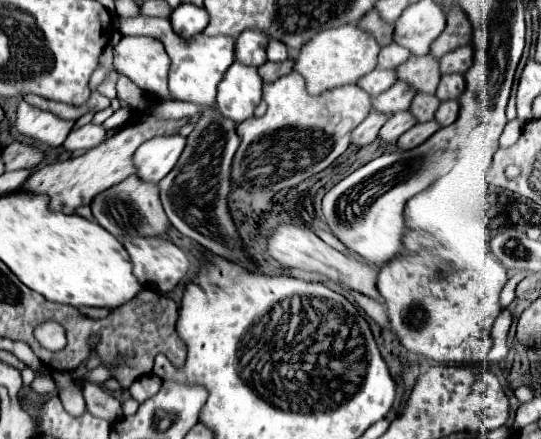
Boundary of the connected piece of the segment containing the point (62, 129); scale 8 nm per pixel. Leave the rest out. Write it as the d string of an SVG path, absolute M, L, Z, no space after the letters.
M20 101L20 105L18 105L16 129L22 135L32 137L40 143L46 143L50 147L62 145L66 135L74 127L74 123L76 121L66 121L66 119L60 119L60 117L48 113L48 111L30 107L26 101Z

